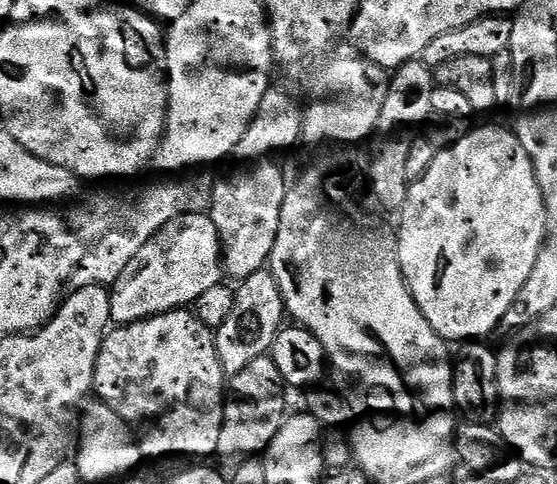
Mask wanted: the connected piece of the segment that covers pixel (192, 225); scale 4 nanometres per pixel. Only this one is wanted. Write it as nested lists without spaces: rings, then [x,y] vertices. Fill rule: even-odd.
[[[201,211],[168,221],[131,258],[110,287],[112,323],[129,325],[167,311],[194,305],[199,296],[224,279],[221,237],[212,217]]]

